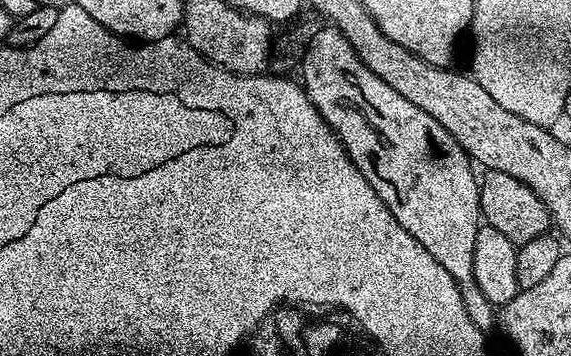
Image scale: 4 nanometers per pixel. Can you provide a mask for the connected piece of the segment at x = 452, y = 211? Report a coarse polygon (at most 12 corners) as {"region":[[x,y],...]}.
{"region":[[326,24],[300,85],[376,188],[462,289],[474,279],[479,175],[428,112]]}

